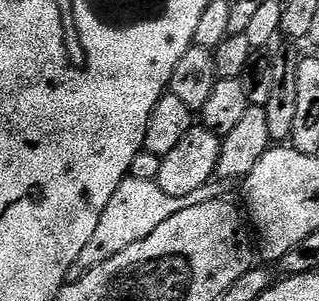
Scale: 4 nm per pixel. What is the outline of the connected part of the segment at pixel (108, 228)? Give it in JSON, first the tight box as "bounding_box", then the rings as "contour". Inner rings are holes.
{"bounding_box":[69,177,202,281],"contour":[[[126,177],[119,183],[119,187],[115,187],[115,195],[111,195],[111,200],[108,201],[99,219],[99,224],[91,234],[91,240],[83,246],[79,259],[75,259],[69,272],[69,281],[83,279],[87,271],[99,267],[99,263],[107,263],[107,259],[115,259],[115,255],[119,255],[119,251],[127,251],[131,243],[139,243],[139,239],[147,239],[147,235],[151,235],[155,227],[167,223],[171,215],[179,215],[179,211],[187,207],[195,207],[202,199],[201,193],[192,193],[186,197],[167,195],[167,191],[163,191],[163,187],[159,187],[156,181]]]}

